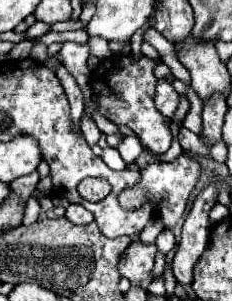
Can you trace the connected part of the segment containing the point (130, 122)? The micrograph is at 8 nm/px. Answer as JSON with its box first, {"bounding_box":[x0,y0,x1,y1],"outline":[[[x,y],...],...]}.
{"bounding_box":[91,56,171,154],"outline":[[[111,56],[101,60],[101,64],[91,72],[91,98],[97,104],[97,110],[101,116],[111,120],[117,126],[127,126],[131,128],[141,142],[155,154],[165,154],[171,148],[171,130],[169,124],[171,120],[165,118],[157,108],[155,108],[155,86],[157,78],[153,74],[153,68],[157,66],[155,60],[141,56],[141,58],[131,58],[131,56]]]}

